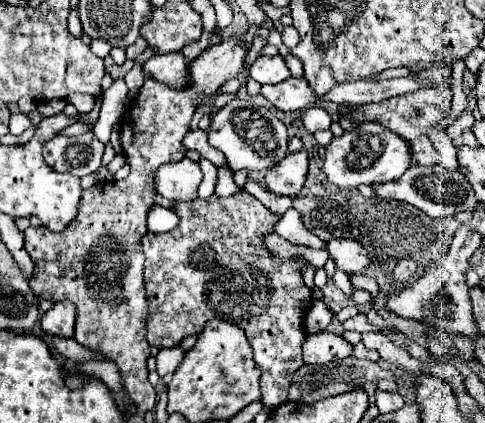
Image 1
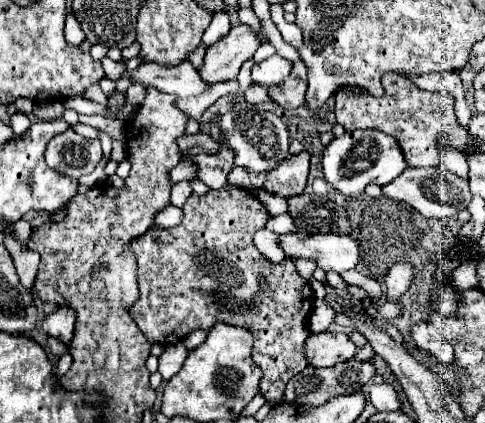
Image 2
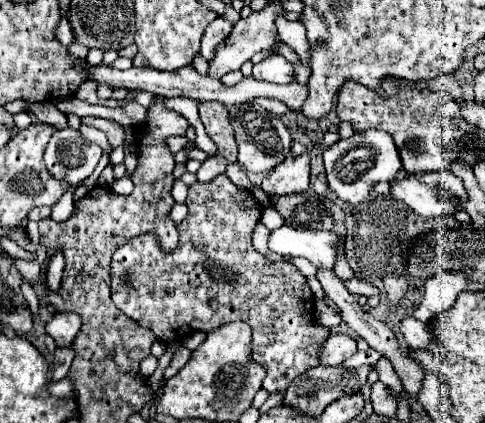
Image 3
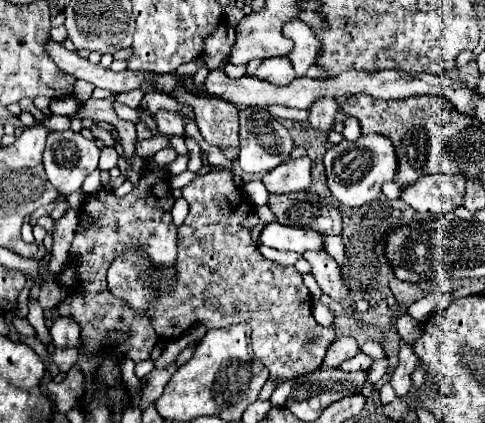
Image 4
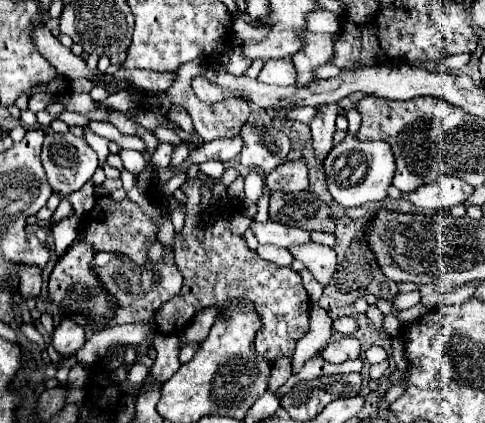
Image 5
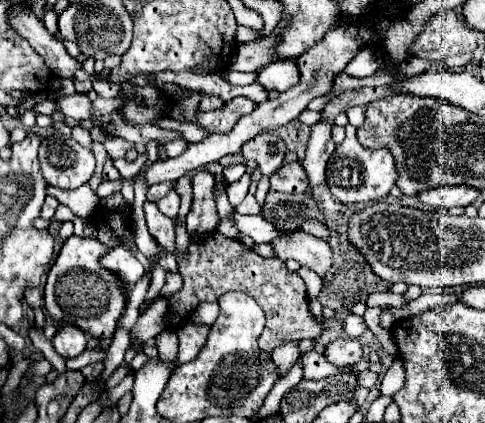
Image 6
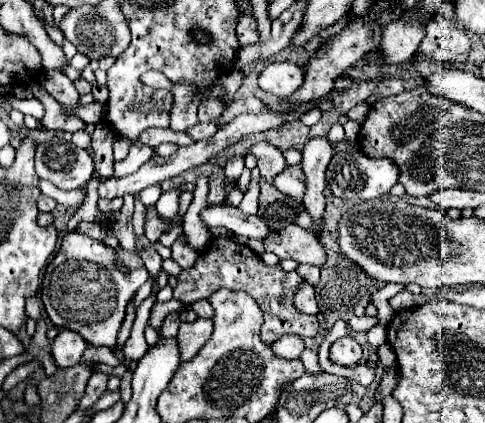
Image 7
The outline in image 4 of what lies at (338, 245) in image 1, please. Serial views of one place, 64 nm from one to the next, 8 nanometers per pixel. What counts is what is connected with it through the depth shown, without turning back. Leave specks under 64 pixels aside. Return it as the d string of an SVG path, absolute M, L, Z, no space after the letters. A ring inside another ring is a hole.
M278 222L266 224L264 230L260 232L260 242L276 248L276 250L290 250L296 254L302 254L304 250L322 250L322 234L304 230L304 228L294 228L294 226L284 226Z

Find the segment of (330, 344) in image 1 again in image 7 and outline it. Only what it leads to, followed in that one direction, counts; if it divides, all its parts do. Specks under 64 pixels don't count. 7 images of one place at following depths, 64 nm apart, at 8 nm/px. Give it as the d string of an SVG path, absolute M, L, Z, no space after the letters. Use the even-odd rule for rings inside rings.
M350 336L340 338L340 340L336 340L330 346L330 360L334 364L340 364L340 366L356 366L360 358L362 358L362 348L360 348L358 340L354 340Z

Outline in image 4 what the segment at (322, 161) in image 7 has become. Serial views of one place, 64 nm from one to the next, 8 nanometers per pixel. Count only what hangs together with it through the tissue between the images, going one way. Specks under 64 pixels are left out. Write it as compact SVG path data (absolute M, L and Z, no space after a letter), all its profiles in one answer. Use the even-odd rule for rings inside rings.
M316 100L316 104L310 106L310 126L318 132L330 134L334 128L334 118L338 112L336 100Z

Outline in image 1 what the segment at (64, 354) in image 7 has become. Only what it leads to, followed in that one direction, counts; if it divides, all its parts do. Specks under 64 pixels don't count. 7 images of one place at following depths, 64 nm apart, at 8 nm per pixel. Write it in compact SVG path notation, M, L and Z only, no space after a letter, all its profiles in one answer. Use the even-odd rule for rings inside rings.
M56 302L54 308L42 316L40 324L42 324L42 330L52 336L72 338L74 336L74 318L76 318L74 304Z

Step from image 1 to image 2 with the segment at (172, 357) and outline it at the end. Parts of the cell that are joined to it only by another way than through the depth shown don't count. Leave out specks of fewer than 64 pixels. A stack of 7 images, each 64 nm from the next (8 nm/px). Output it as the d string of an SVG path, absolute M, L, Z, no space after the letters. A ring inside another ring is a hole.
M180 342L180 344L172 344L164 350L164 354L160 356L160 366L158 366L158 372L162 374L164 380L170 380L180 368L182 364L186 362L188 358L188 350L186 346Z

